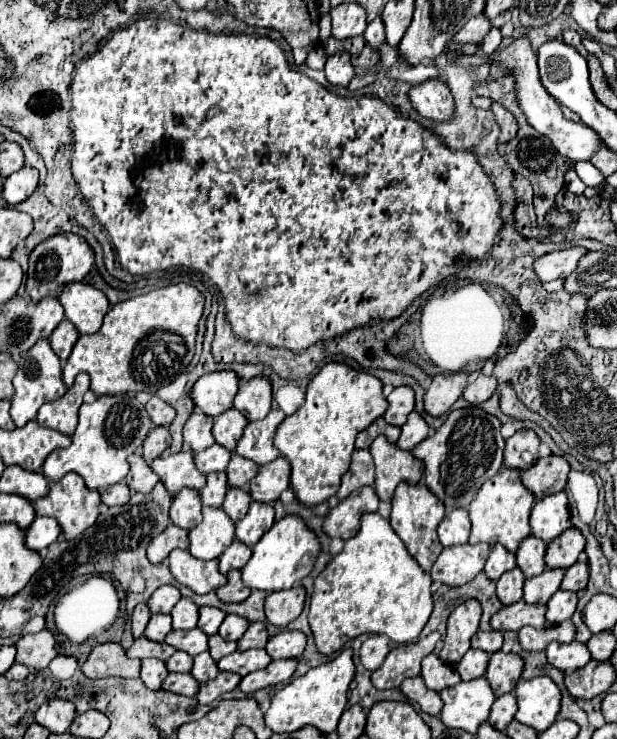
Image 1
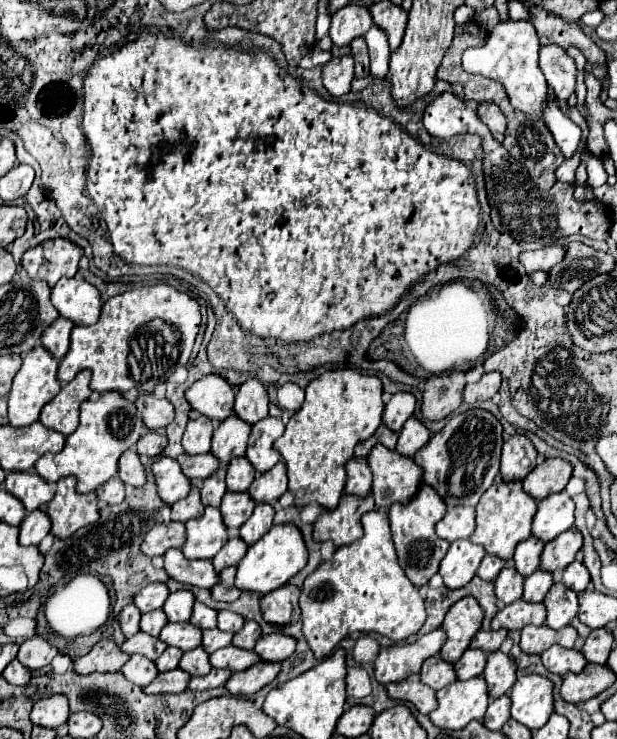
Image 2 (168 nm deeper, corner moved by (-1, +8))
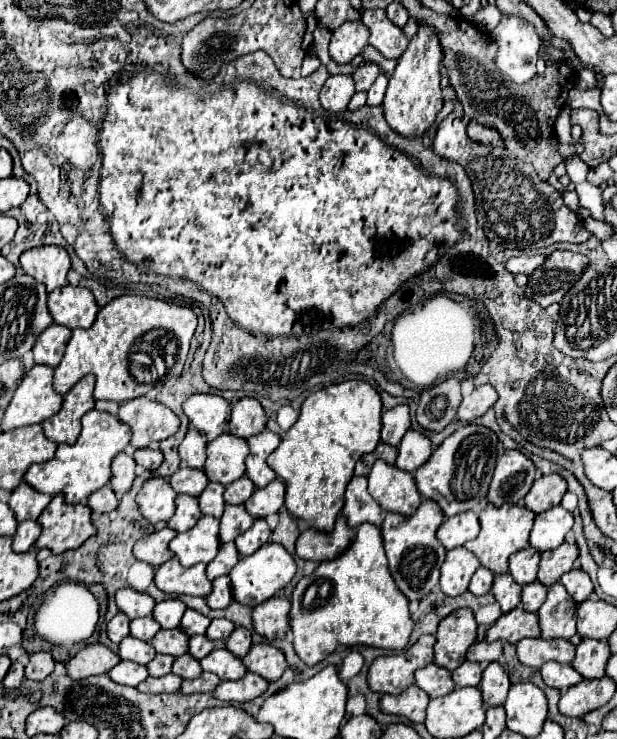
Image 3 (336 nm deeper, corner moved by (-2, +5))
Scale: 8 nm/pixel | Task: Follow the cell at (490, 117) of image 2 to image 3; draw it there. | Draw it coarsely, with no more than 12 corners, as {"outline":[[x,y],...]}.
{"outline":[[469,122],[467,136],[481,144],[503,148],[495,128]]}

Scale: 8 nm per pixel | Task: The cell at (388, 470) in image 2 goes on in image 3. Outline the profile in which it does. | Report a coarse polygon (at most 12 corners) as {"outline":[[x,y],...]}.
{"outline":[[385,460],[369,494],[385,512],[411,516],[421,504],[413,474]]}

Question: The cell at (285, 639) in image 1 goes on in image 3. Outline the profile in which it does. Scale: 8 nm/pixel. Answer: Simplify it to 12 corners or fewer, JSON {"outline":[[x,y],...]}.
{"outline":[[255,644],[243,658],[249,672],[269,682],[287,668],[285,654]]}

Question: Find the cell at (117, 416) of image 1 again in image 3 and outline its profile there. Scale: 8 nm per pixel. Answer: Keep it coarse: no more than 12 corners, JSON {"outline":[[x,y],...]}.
{"outline":[[95,410],[75,444],[29,466],[43,494],[85,502],[109,484],[131,428]]}

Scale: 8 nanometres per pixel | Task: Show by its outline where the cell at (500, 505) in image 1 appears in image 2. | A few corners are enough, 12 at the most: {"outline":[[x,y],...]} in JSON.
{"outline":[[520,481],[494,483],[470,541],[510,561],[536,503]]}

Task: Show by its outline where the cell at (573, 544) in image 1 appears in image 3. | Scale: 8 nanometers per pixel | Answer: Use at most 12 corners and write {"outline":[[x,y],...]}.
{"outline":[[563,542],[541,554],[539,582],[553,586],[573,568],[579,546]]}

